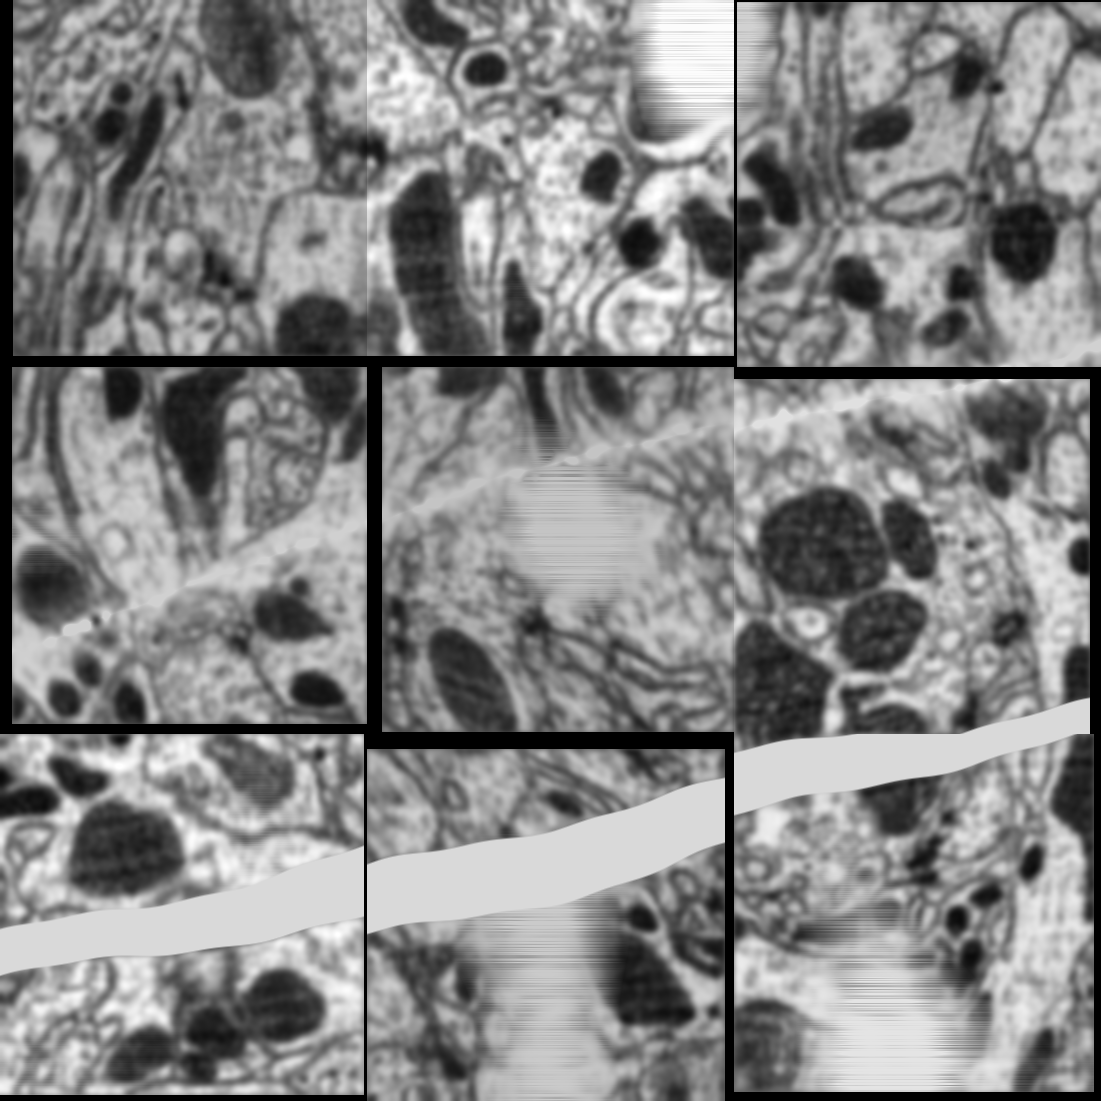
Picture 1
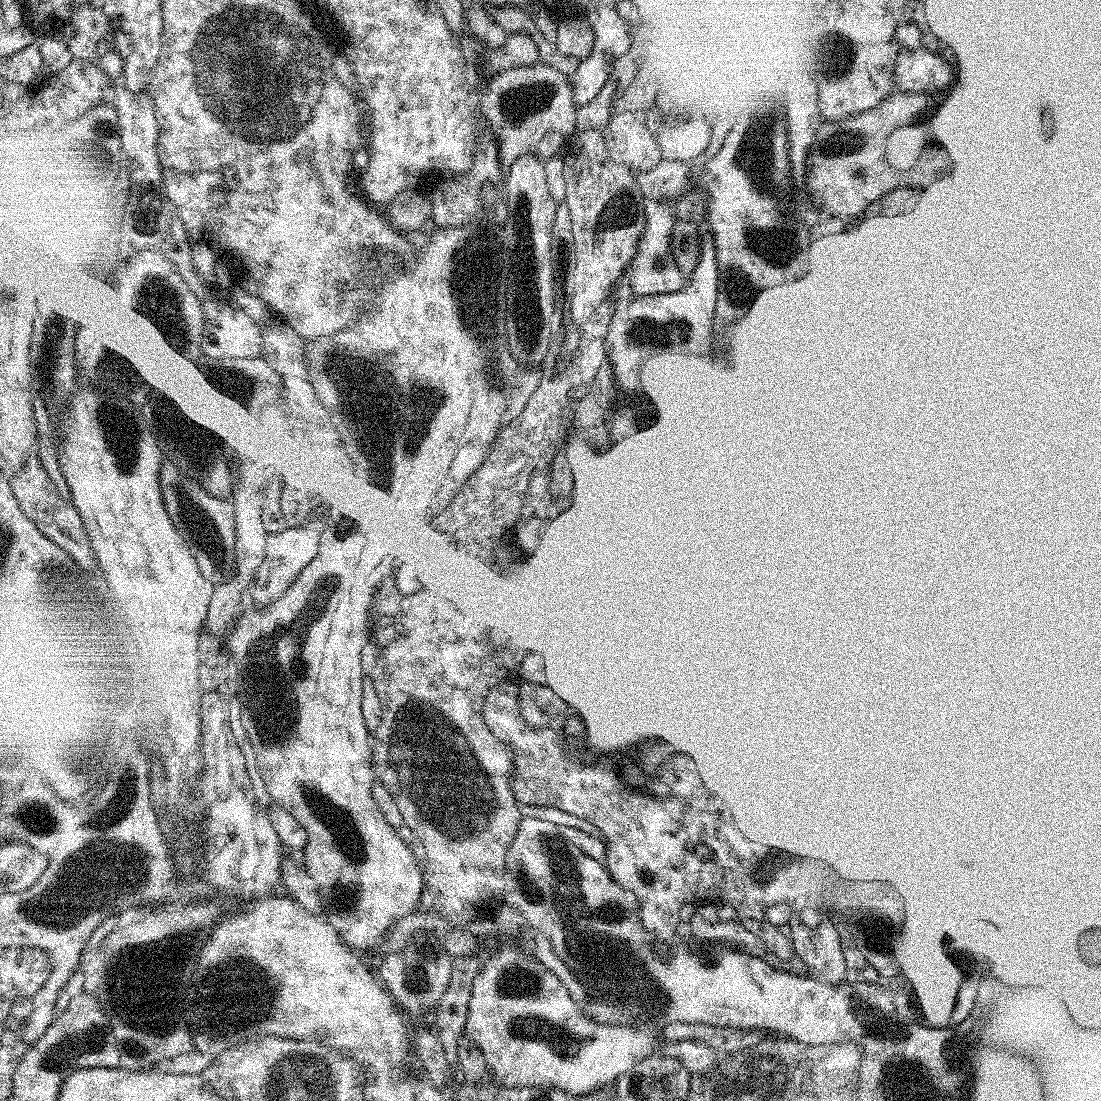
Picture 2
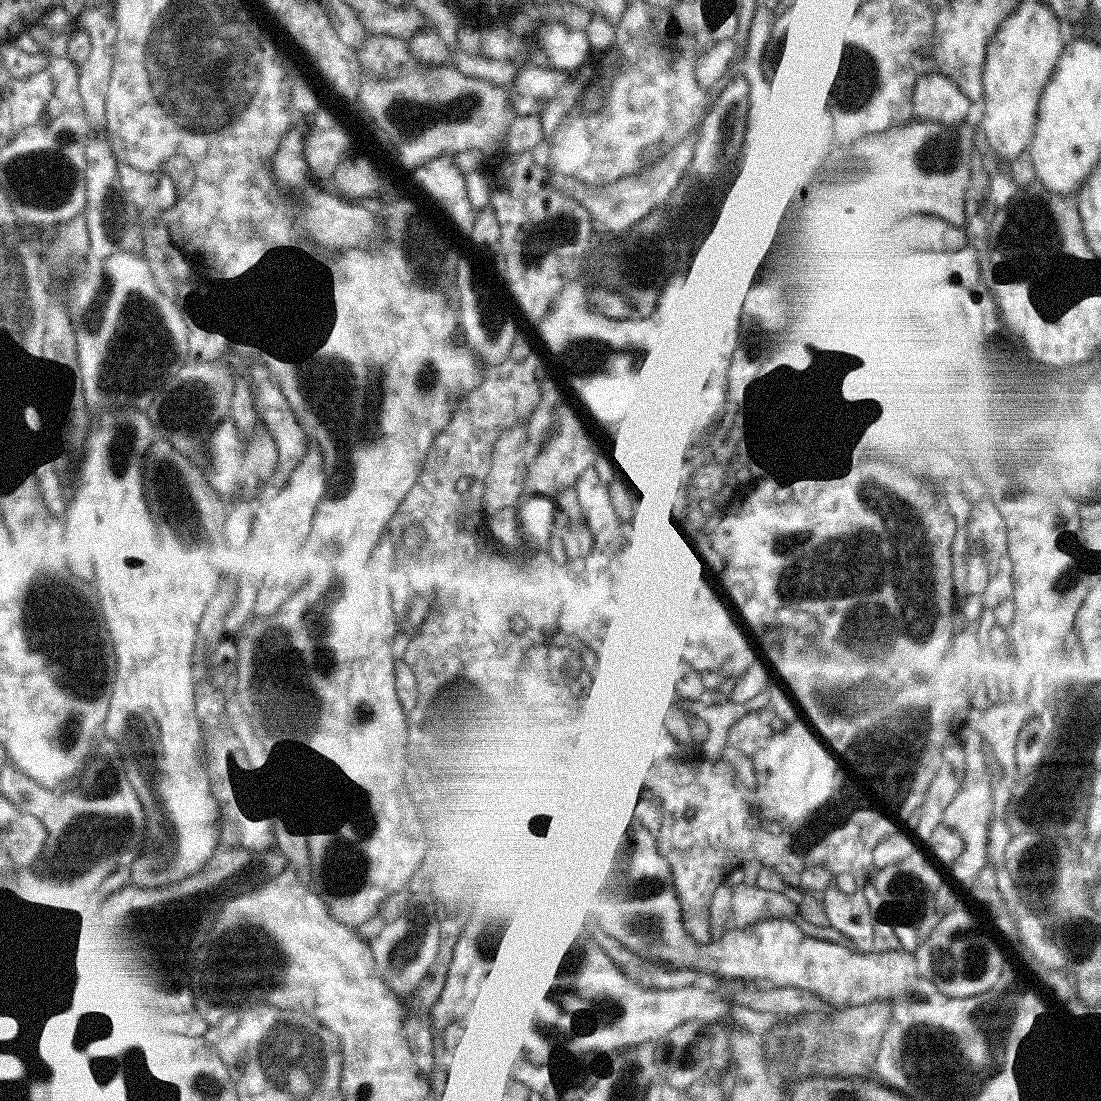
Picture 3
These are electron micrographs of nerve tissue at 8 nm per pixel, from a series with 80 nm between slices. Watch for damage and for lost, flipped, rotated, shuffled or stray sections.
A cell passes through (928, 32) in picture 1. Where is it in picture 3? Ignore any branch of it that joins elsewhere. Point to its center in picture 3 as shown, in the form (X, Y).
(938, 100)

